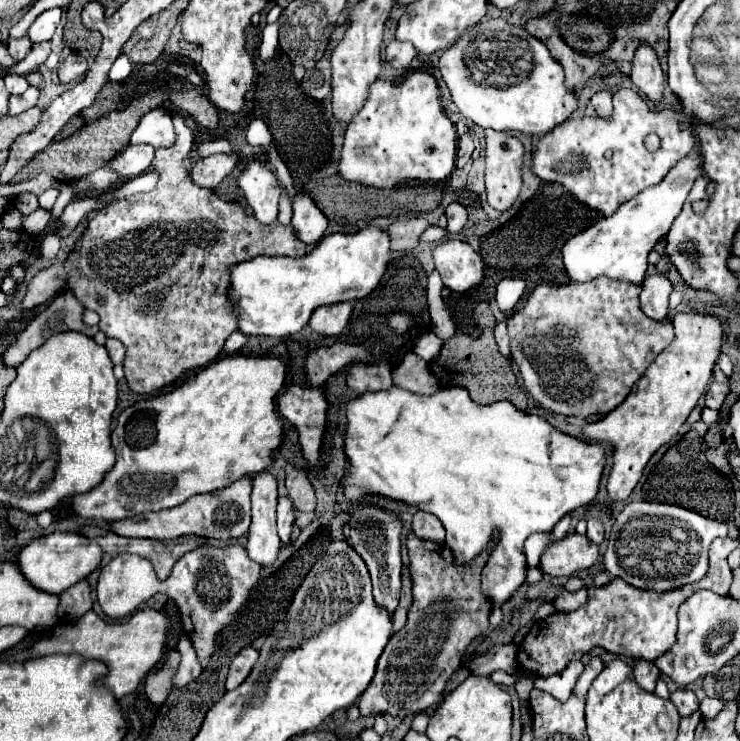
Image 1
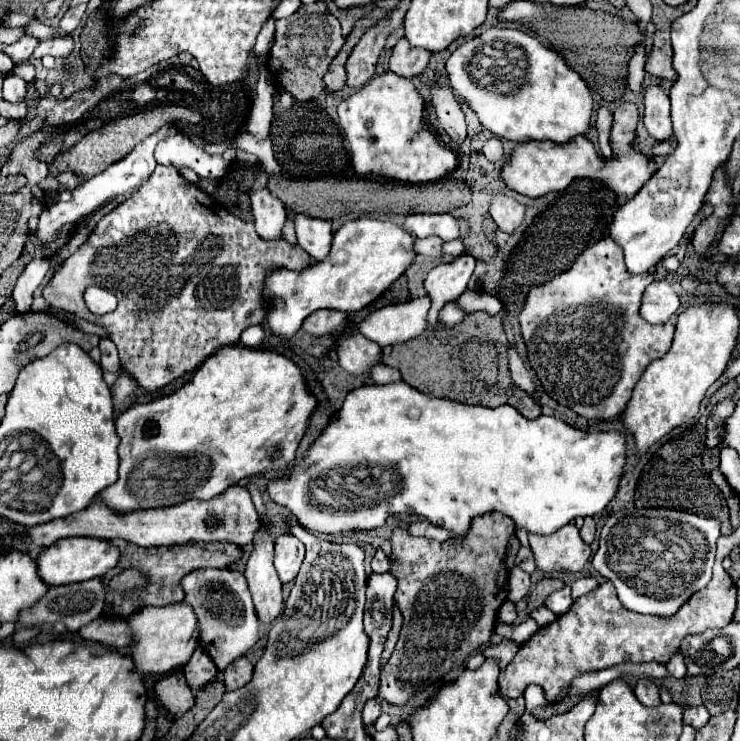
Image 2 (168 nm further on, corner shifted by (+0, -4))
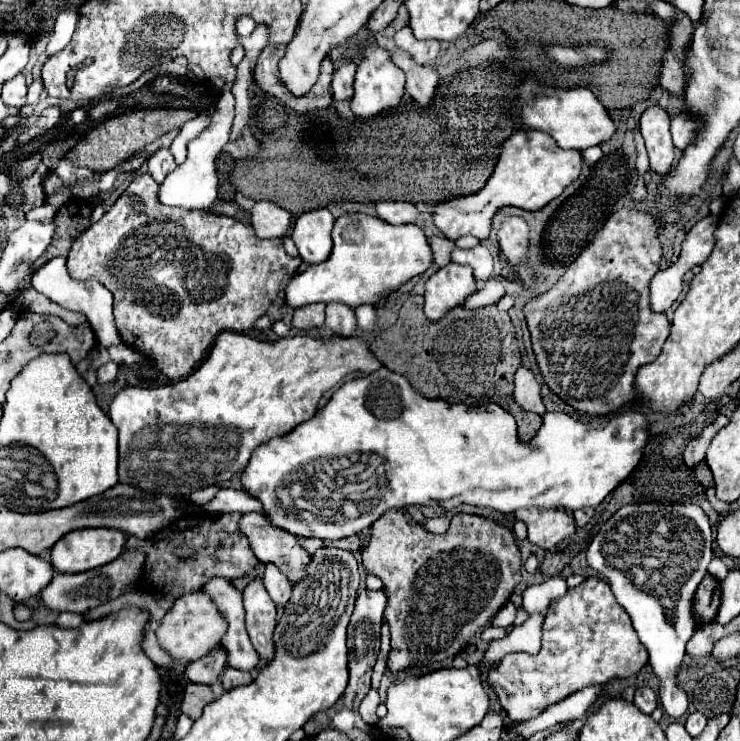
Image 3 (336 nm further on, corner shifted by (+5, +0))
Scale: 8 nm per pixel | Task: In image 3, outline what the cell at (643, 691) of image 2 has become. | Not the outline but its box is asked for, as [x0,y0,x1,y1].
[633,688,657,714]

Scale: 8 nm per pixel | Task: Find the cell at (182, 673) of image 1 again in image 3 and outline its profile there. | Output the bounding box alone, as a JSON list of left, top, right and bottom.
[185,648,227,684]

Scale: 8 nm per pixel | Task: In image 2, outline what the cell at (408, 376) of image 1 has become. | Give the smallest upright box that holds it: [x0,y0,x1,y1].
[372,364,402,384]

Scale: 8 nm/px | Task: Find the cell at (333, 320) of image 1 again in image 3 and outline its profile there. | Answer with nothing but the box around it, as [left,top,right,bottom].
[293,304,325,330]

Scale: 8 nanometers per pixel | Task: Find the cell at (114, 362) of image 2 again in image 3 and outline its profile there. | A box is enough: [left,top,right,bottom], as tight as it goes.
[97,362,117,384]

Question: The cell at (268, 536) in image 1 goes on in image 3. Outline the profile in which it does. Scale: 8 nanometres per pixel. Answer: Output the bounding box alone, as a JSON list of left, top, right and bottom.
[243,578,277,658]

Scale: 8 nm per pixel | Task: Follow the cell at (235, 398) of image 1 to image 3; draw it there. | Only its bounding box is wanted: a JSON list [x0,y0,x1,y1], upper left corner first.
[109,332,381,498]

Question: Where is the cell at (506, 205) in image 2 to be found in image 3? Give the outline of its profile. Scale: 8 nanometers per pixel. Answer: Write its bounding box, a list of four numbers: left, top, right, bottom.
[497,216,529,264]

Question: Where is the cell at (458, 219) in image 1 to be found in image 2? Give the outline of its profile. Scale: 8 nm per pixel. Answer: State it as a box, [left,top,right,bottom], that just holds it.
[404,214,460,242]

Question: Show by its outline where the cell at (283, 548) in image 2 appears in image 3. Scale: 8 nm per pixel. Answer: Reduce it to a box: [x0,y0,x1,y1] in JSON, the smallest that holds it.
[263,564,291,606]

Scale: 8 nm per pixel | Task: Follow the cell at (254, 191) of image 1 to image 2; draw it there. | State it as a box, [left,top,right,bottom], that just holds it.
[252,188,286,240]

